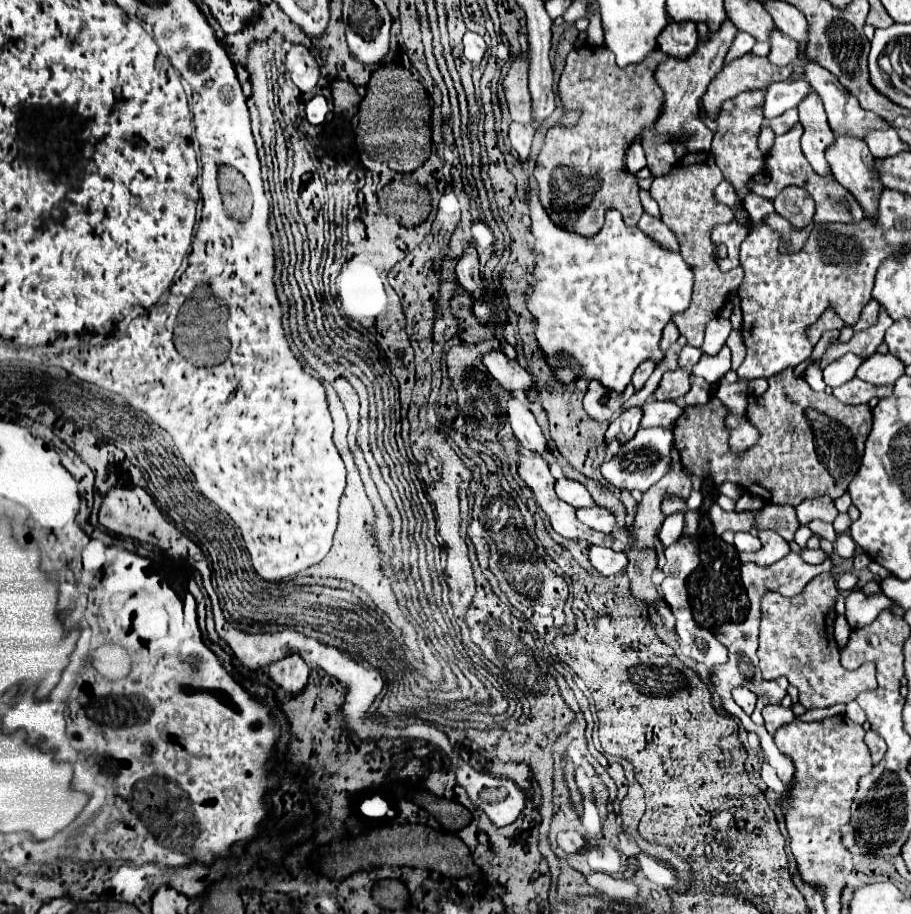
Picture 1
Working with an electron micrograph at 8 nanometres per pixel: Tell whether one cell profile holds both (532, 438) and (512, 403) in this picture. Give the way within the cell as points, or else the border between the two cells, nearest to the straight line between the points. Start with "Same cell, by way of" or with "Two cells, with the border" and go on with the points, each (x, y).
Same cell, by way of (518, 421)

